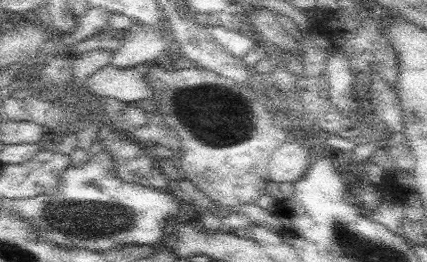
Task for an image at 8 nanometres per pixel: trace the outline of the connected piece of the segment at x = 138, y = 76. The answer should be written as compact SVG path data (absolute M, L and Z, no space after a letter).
M109 63L90 75L85 85L89 95L111 97L128 104L153 95L153 88L141 67L123 69Z

